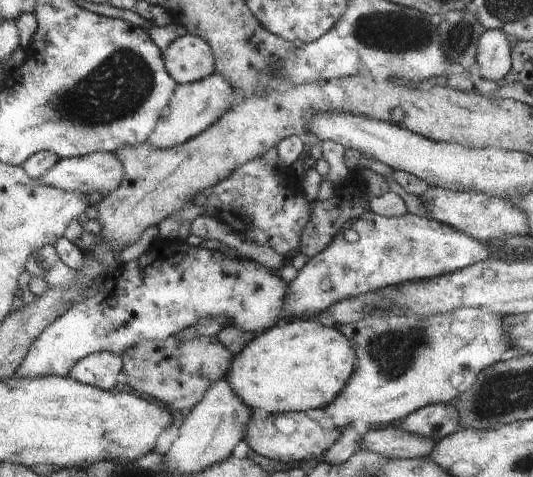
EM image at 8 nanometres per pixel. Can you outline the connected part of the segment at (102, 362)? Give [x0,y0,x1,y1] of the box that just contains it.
[70,351,124,391]

